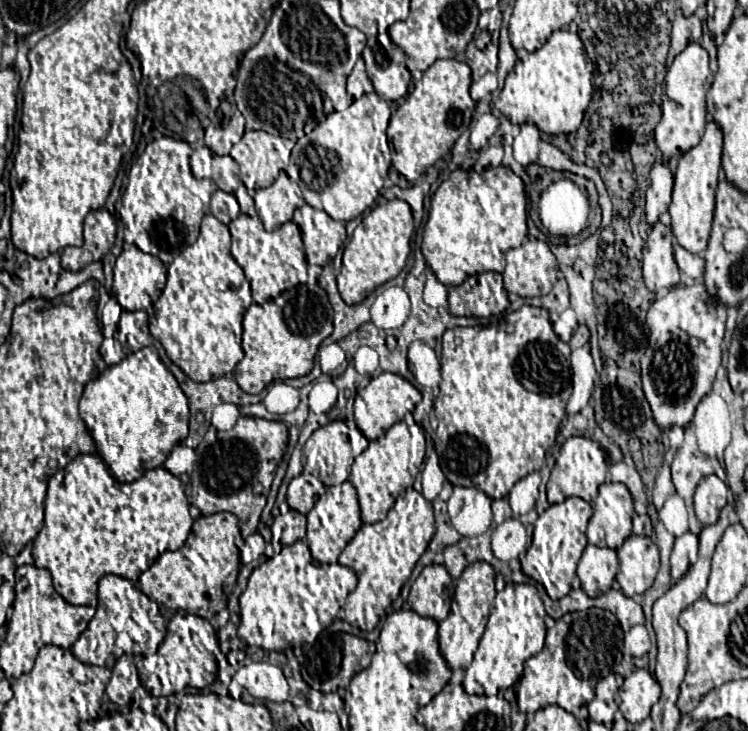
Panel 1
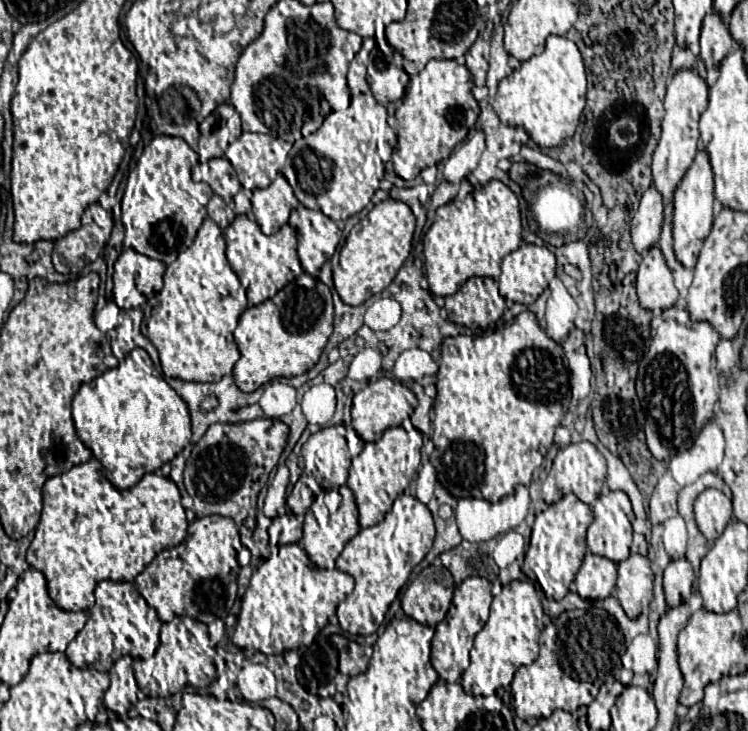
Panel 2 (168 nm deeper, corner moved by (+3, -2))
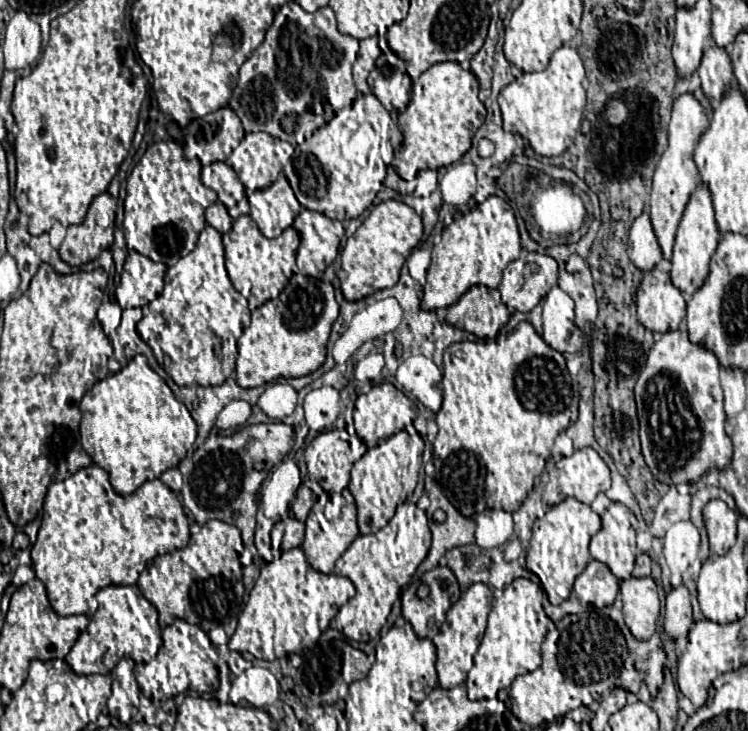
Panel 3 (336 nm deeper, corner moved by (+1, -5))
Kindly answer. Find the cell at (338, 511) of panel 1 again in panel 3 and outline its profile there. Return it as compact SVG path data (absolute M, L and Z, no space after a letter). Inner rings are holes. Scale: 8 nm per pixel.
M345 489L341 491L343 495L343 505L339 507L339 513L331 513L327 515L325 511L325 499L319 499L309 517L307 517L307 523L305 523L305 541L303 541L303 551L305 551L305 557L309 561L309 565L319 571L319 573L333 573L333 567L335 567L335 561L345 553L345 549L351 545L351 541L359 535L359 529L357 529L357 509L355 509L355 501L351 497L351 493Z

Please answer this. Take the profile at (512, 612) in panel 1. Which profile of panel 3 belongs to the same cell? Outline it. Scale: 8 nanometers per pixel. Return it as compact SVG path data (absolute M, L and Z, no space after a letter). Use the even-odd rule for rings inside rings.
M515 579L495 599L489 613L485 637L475 655L475 665L467 675L483 698L495 698L501 689L509 689L517 675L535 671L541 665L541 643L554 623L546 615L541 600L544 591L529 579Z

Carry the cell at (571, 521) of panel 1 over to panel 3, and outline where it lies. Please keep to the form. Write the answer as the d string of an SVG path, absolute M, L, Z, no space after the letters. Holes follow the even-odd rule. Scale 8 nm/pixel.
M567 497L559 505L551 507L541 519L533 525L533 537L527 549L527 569L533 571L545 589L545 593L553 605L565 601L573 589L575 577L587 567L589 555L589 541L601 529L599 515L585 503Z

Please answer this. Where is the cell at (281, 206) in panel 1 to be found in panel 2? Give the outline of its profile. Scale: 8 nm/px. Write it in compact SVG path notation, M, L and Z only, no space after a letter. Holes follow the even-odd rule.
M277 174L267 188L253 192L251 204L263 234L273 234L289 220L289 214L299 206L299 200L295 198L285 176Z

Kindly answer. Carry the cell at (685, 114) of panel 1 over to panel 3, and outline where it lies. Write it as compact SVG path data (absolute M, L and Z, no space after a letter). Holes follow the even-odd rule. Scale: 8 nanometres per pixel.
M691 93L675 99L673 115L669 123L669 147L665 149L665 153L661 155L661 161L655 167L653 187L649 195L649 217L665 261L671 259L671 249L675 243L675 233L677 233L677 225L681 221L683 209L689 203L691 193L699 185L699 175L693 161L693 149L695 149L695 143L699 143L699 137L703 135L703 131L707 131L707 127L709 127L707 115Z

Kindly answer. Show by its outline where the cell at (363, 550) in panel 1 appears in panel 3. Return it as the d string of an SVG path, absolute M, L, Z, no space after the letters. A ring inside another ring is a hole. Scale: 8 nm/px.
M415 503L399 505L395 517L377 533L359 535L335 565L335 573L351 579L357 589L357 595L339 609L335 617L337 629L353 641L375 639L391 613L391 605L399 599L403 587L411 581L429 547L431 531L427 525L427 515Z

